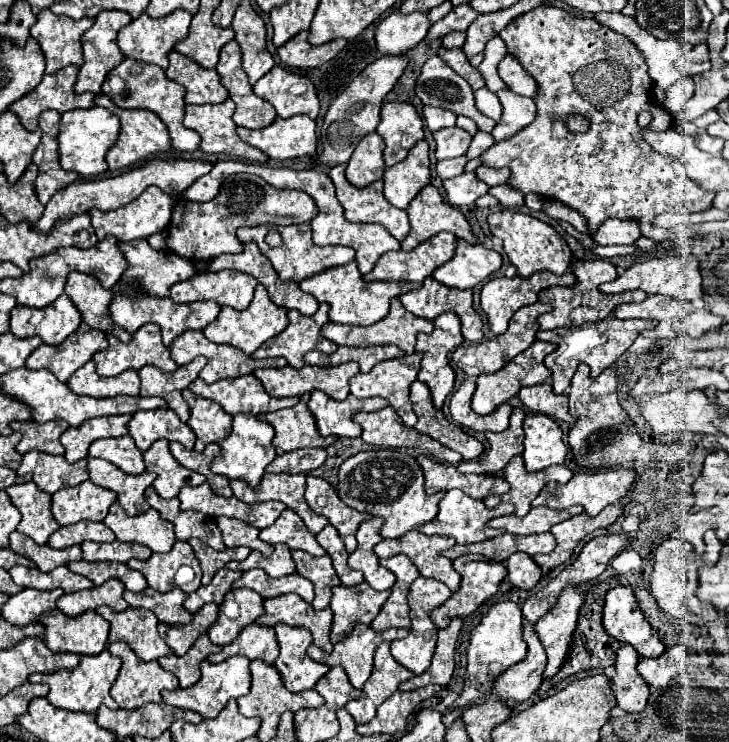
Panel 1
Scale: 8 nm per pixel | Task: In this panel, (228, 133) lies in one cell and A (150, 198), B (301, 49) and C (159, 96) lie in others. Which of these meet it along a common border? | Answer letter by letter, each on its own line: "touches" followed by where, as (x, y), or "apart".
A: apart
B: apart
C: touches (191, 128)

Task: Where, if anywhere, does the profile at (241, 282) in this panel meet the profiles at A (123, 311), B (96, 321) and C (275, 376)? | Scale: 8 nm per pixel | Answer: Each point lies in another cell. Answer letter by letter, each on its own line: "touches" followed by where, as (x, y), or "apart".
A: touches (194, 301)
B: apart
C: apart

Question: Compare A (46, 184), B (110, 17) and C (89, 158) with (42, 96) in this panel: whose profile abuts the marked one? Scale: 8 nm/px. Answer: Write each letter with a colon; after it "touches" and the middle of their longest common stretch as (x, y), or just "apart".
A: touches (47, 110)
B: touches (74, 85)
C: touches (78, 108)

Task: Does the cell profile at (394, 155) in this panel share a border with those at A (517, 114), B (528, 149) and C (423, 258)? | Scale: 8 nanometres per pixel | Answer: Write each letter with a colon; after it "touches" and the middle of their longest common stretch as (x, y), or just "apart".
A: apart
B: apart
C: apart

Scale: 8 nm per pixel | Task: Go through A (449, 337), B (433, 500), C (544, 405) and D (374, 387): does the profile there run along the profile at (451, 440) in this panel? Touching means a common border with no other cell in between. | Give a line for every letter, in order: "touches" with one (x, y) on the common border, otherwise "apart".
A: touches (429, 393)
B: apart
C: apart
D: touches (411, 404)

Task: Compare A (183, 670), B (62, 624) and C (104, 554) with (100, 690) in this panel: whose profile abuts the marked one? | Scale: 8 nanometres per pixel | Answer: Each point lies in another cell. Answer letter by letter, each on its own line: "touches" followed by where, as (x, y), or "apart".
A: apart
B: touches (94, 654)
C: apart

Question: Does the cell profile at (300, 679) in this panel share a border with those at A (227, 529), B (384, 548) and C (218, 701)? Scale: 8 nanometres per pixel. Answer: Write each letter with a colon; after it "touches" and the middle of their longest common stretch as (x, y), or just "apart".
A: apart
B: apart
C: apart

